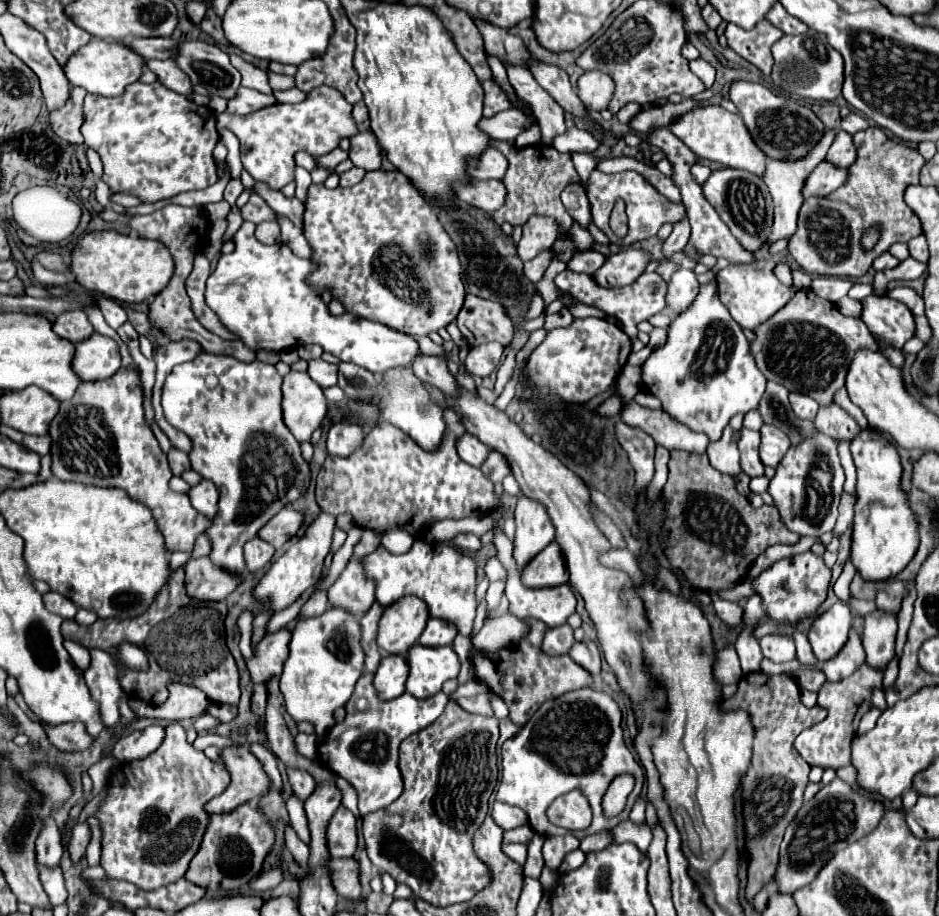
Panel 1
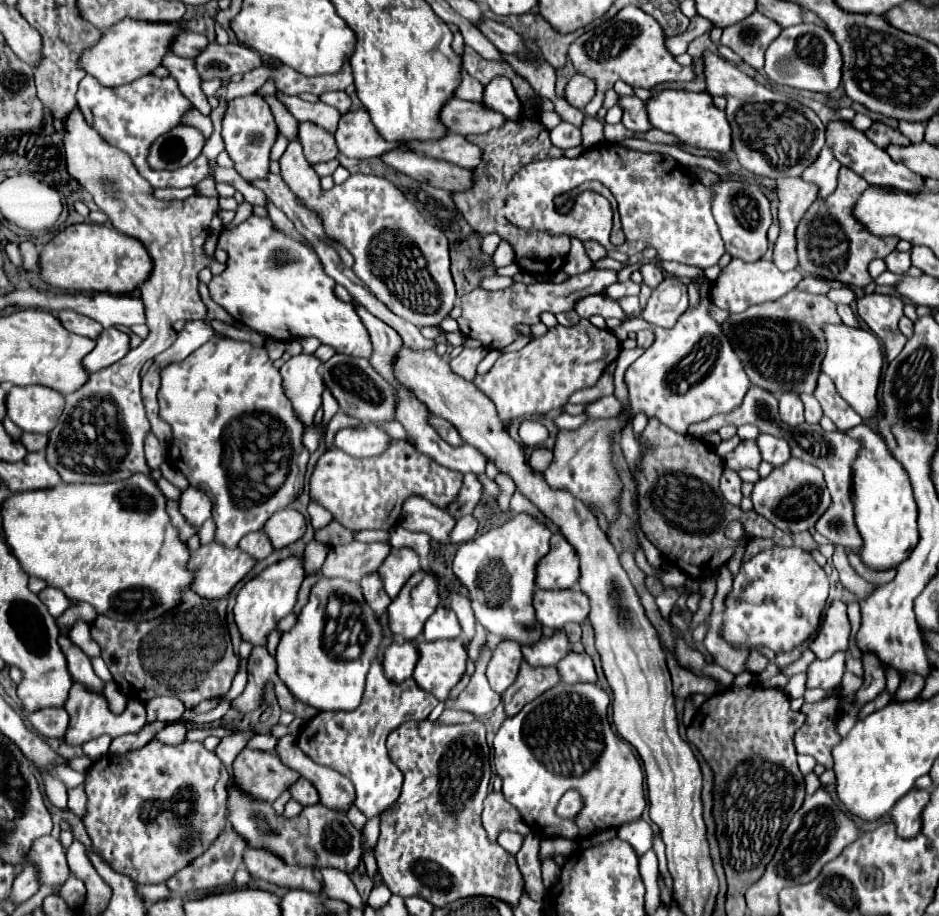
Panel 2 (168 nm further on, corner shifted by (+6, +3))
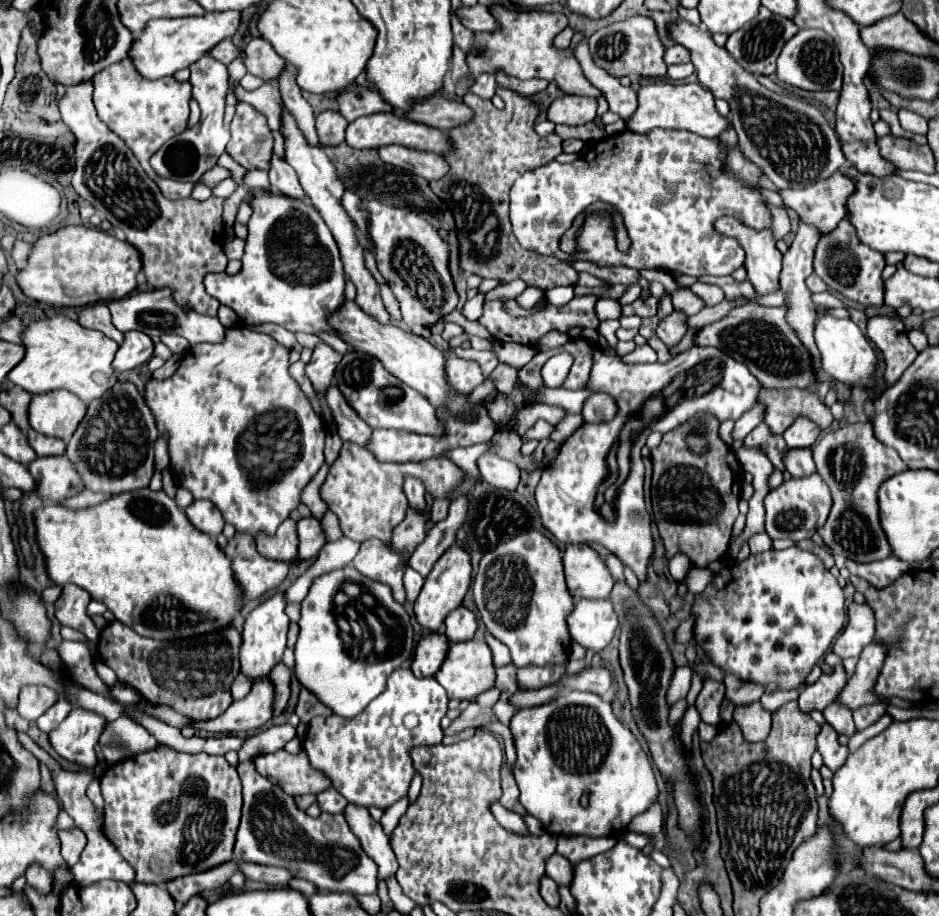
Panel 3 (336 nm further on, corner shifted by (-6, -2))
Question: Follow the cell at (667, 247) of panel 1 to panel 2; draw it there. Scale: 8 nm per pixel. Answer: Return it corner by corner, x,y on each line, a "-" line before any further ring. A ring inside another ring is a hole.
658,257
650,259
650,261
640,269
640,273
642,273
642,277
644,277
644,283
650,285
650,287
656,287
656,285
664,279
662,269
660,269
660,259
658,259

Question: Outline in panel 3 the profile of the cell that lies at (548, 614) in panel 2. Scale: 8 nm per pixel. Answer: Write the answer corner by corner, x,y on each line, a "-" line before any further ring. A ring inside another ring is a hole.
580,600
568,616
572,640
598,654
610,644
618,628
616,612
610,600

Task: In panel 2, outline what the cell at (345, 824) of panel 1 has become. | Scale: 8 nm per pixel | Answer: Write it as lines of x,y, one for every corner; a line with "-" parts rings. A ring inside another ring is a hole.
230,785
230,825
248,841
250,847
262,847
280,855
286,863
298,861
304,867
336,867
346,873
356,871
362,849
360,831
350,823
346,811
332,811
322,803
308,805
292,819
276,817
270,803
254,801

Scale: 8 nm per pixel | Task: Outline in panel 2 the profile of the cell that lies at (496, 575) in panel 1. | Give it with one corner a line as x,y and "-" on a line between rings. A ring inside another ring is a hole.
518,513
500,529
492,529
460,545
454,557
454,575
470,591
472,611
488,631
504,639
514,639
520,645
532,645
540,639
542,625
534,617
532,595
536,563
548,553
550,537
552,531
536,517

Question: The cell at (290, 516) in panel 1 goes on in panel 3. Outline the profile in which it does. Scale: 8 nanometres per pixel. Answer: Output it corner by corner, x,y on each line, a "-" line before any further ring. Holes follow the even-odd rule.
302,518
298,522
298,538
300,538
300,546
298,546
298,558
300,560
310,560
314,556
318,556
320,548
328,542
326,534
320,526
318,518

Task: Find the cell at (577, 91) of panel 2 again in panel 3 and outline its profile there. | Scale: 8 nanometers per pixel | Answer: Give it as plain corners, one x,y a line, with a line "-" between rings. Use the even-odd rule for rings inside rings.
562,96
556,98
548,110
546,116
554,124
566,124
566,126
578,126
592,122
596,118
596,98
584,98
584,96

